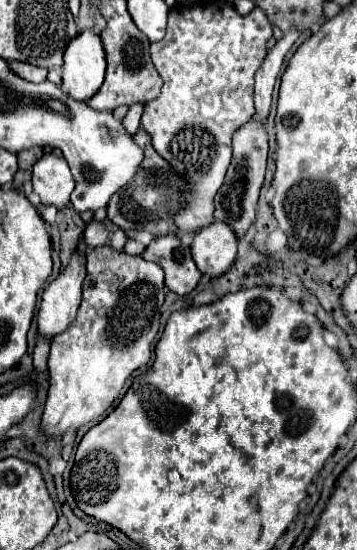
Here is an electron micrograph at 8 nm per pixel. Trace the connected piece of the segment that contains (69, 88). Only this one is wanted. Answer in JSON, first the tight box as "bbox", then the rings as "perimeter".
{"bbox":[62,29,106,101],"perimeter":[[[94,29],[78,33],[64,51],[62,91],[78,101],[86,101],[102,87],[106,55],[100,35]]]}

